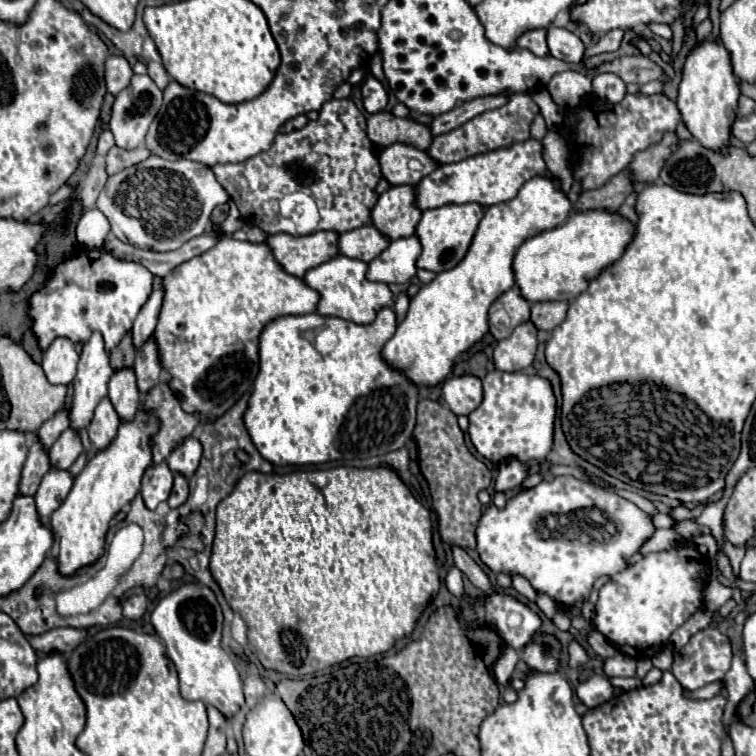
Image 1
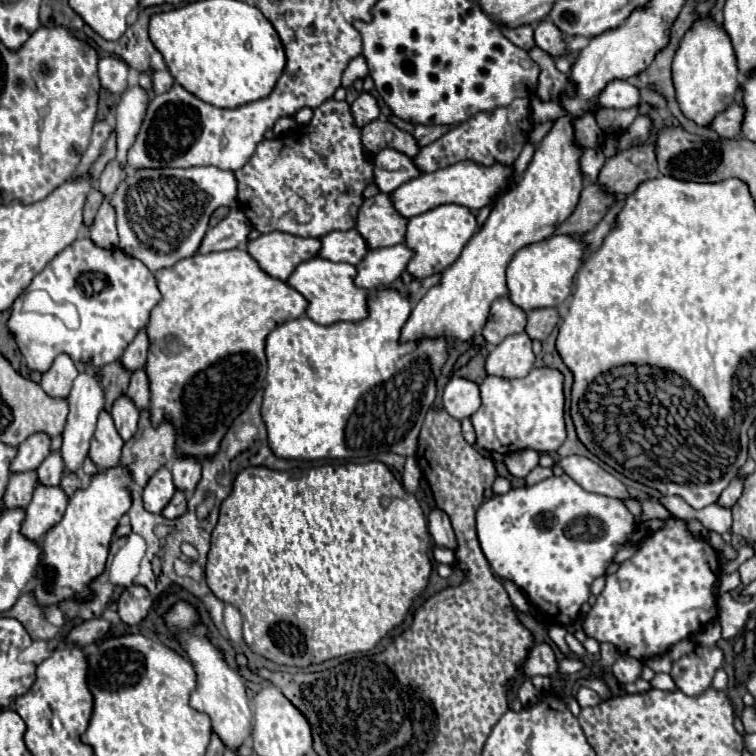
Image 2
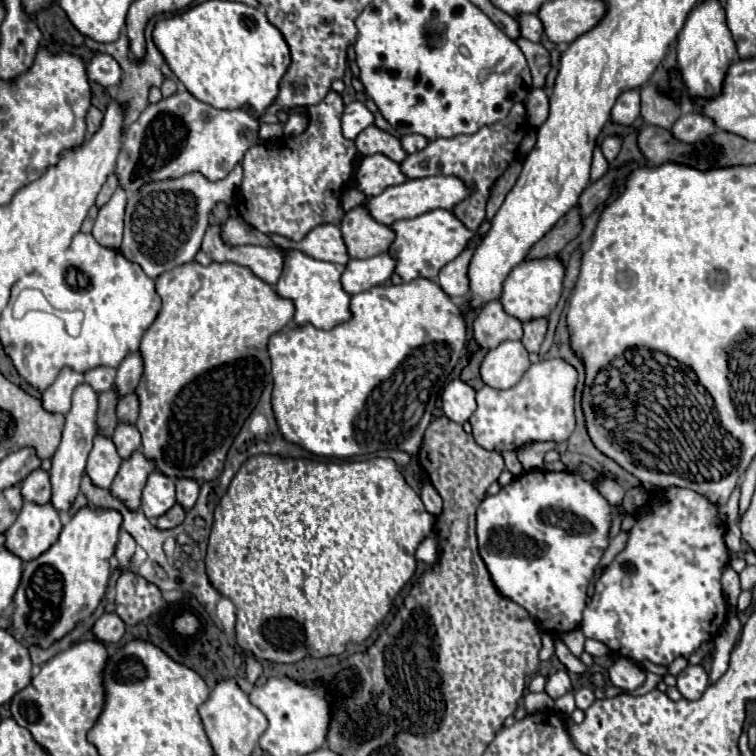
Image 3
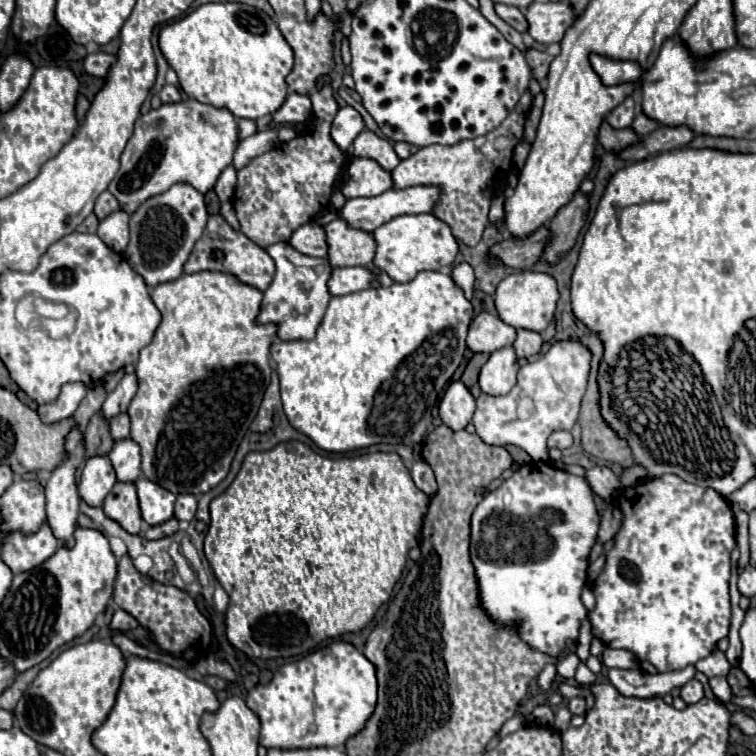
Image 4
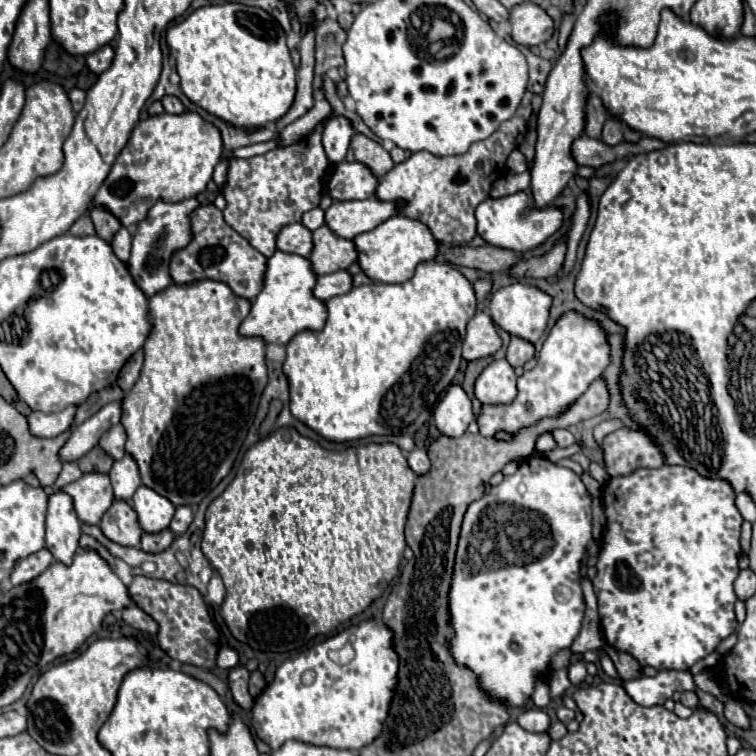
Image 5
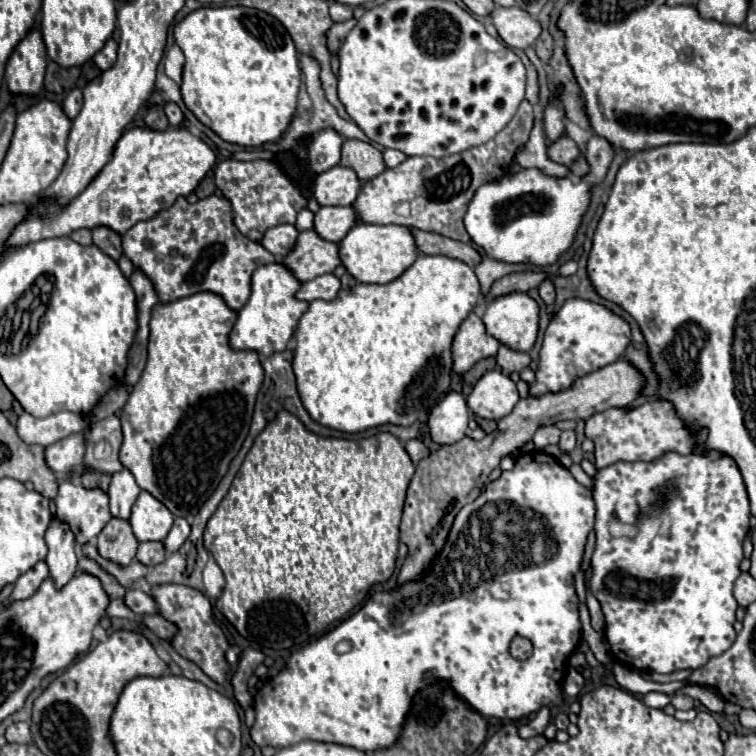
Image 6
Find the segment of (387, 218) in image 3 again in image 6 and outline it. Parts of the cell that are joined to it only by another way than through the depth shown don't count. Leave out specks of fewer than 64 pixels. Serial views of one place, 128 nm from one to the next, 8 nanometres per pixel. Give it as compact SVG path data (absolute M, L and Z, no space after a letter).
M322 206L314 214L314 232L328 242L340 242L354 224L356 214L352 206Z

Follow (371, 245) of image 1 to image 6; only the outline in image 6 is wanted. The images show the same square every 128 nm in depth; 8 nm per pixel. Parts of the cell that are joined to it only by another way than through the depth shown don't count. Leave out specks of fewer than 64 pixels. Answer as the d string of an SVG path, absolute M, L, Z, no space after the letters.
M280 224L280 226L274 226L274 228L266 230L260 244L268 252L272 252L274 258L282 258L292 250L292 246L296 242L296 236L298 236L298 230L292 224Z

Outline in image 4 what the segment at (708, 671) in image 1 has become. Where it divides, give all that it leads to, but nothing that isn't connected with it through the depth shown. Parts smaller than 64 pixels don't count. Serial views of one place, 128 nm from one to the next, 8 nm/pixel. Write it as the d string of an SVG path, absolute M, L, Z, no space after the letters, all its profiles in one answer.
M690 680L686 686L682 686L680 690L680 696L686 704L696 704L702 700L704 696L704 690L702 690L702 684L698 680Z

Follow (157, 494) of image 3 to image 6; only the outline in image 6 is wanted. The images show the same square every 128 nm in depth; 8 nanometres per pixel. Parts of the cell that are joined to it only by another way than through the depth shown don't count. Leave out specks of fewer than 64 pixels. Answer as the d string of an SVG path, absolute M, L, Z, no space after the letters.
M140 492L130 516L130 526L138 542L164 542L164 536L168 536L172 522L174 516L162 502L158 502L148 492Z

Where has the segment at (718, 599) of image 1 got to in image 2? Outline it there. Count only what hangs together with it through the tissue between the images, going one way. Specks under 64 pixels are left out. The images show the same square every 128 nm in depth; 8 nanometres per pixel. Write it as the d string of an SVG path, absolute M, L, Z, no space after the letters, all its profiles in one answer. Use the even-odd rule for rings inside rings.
M732 572L732 574L730 576L720 576L720 580L718 580L718 594L732 592L732 590L736 590L740 586L738 572ZM732 574L736 574L736 576L732 576Z

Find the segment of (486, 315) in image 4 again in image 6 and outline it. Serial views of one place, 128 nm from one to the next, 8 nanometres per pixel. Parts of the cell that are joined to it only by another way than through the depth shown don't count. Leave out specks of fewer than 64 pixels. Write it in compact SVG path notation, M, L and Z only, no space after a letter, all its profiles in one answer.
M474 312L462 322L452 342L452 372L468 372L478 360L496 356L500 342L486 334L484 322Z

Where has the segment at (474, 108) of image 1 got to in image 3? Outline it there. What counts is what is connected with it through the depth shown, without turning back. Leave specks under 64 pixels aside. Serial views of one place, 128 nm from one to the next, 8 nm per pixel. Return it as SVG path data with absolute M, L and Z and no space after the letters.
M408 134L408 136L402 136L400 142L402 142L402 148L404 148L406 154L414 154L414 152L422 150L422 148L428 144L428 140L426 140L424 136L420 136L420 134Z

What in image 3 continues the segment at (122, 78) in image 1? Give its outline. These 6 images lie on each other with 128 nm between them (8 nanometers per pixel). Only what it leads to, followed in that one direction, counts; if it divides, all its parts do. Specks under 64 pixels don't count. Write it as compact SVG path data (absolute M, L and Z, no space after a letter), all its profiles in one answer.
M94 54L86 66L86 72L88 72L90 80L94 80L106 88L118 86L122 80L122 68L110 54Z

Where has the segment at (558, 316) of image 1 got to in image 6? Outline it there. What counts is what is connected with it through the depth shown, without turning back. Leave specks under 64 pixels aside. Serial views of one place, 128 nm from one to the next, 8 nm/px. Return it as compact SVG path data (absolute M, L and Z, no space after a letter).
M500 346L498 350L498 356L496 356L496 366L500 372L504 374L512 374L512 372L522 372L524 368L528 368L530 364L530 356L524 354L524 352L516 352L516 350L510 350L506 346Z

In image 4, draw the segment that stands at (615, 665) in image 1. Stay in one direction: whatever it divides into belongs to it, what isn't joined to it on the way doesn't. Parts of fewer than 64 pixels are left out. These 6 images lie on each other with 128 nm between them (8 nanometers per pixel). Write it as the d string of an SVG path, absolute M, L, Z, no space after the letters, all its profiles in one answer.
M688 666L680 672L658 672L658 674L646 674L642 670L620 670L610 668L608 678L612 686L618 688L624 696L634 698L664 698L674 688L682 688L688 680L692 680L696 674L694 666Z

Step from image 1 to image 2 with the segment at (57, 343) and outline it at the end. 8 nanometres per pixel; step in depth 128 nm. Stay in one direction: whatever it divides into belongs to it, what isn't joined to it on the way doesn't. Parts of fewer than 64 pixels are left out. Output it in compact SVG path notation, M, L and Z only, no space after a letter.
M60 354L54 360L52 368L42 376L40 386L44 392L48 392L48 396L66 400L76 376L78 376L78 370L76 370L74 362L66 354Z

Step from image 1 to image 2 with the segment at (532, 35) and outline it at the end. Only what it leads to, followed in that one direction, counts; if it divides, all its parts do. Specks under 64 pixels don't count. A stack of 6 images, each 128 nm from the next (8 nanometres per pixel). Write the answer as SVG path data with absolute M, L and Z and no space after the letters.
M526 24L526 26L518 26L518 28L510 28L510 26L500 26L502 34L512 42L516 44L518 48L522 50L530 50L534 46L534 38L532 38L532 32L534 32L534 26Z

